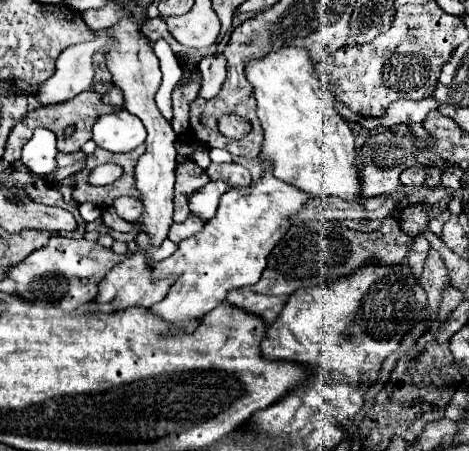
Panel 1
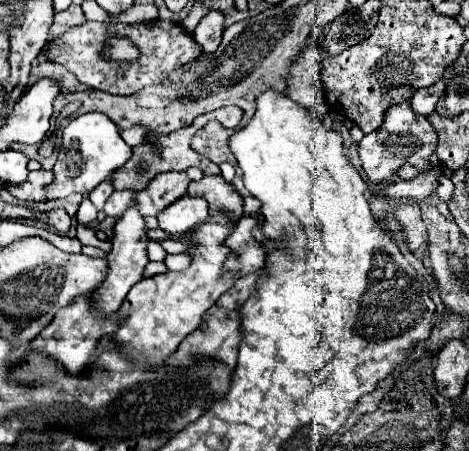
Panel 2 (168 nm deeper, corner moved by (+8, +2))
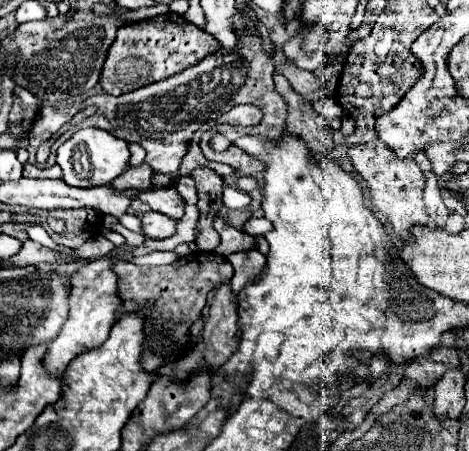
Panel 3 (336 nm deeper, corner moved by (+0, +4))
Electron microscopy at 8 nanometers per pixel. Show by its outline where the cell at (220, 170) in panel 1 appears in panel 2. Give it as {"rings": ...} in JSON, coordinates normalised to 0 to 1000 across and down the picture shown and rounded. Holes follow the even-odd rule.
{"rings":[[[435,388],[426,401],[405,406],[405,432],[431,432],[448,450],[448,468],[495,468],[503,486],[516,477],[516,437],[495,406],[473,388]]]}

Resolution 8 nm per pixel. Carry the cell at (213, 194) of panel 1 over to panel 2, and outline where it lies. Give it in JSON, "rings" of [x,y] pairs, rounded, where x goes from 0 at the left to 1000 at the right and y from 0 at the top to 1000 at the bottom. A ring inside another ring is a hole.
{"rings":[[[392,428],[375,450],[358,455],[345,472],[337,472],[341,508],[384,530],[384,521],[401,521],[418,499],[443,486],[443,450],[426,437],[409,437]]]}

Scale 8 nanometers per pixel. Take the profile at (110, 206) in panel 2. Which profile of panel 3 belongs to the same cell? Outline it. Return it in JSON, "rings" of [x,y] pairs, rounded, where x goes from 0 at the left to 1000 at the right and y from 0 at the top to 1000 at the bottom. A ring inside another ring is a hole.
{"rings":[[[299,361],[273,379],[264,379],[256,392],[239,401],[247,419],[316,419],[324,397],[324,370],[316,361]]]}

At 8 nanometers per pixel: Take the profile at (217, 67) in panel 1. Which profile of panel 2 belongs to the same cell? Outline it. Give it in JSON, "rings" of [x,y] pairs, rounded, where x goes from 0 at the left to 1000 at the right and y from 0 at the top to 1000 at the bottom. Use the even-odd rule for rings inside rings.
{"rings":[[[448,24],[414,69],[414,86],[431,104],[431,122],[452,122],[465,109],[473,69],[478,69],[478,29]]]}

